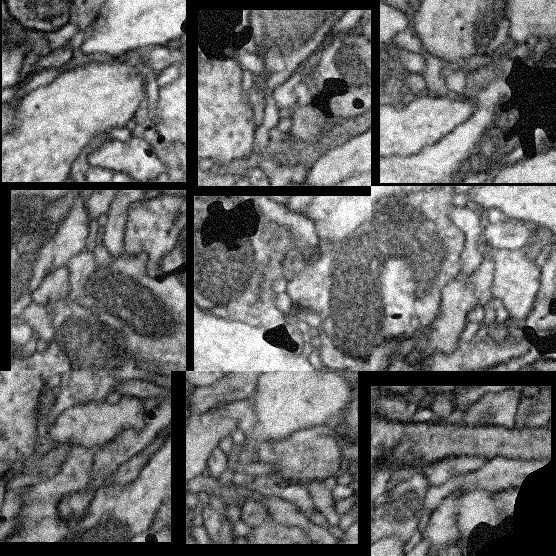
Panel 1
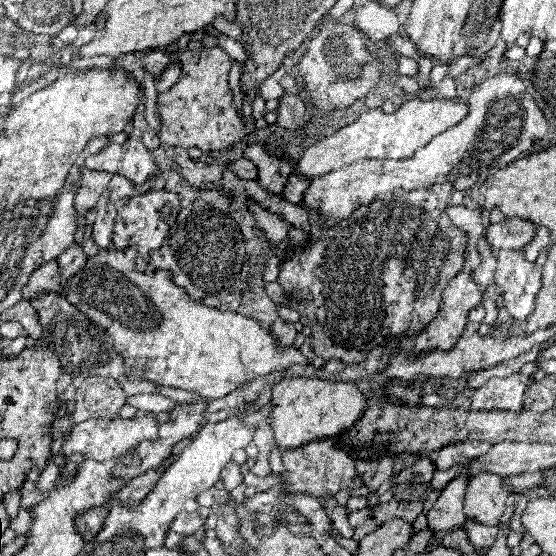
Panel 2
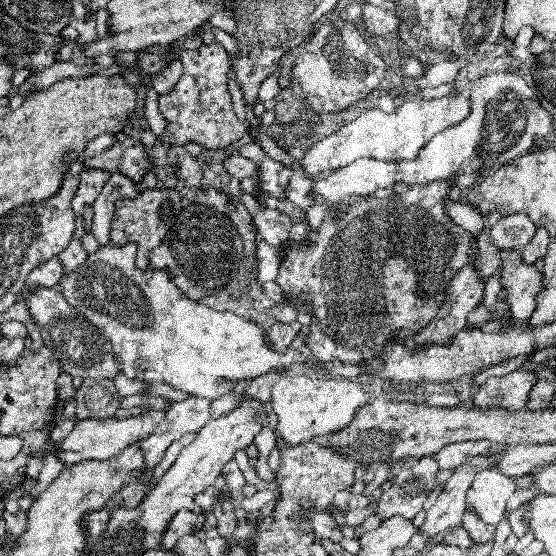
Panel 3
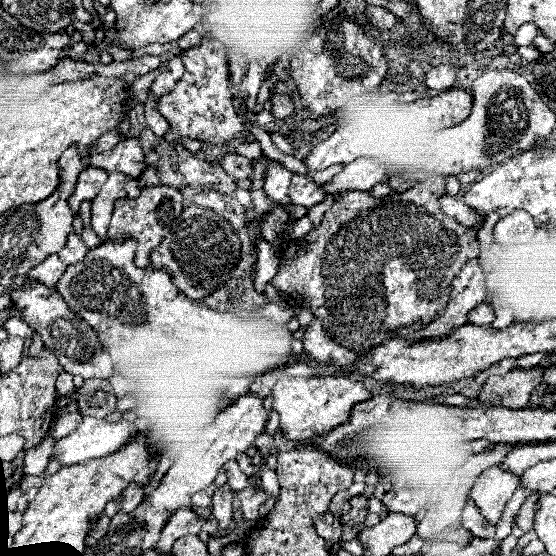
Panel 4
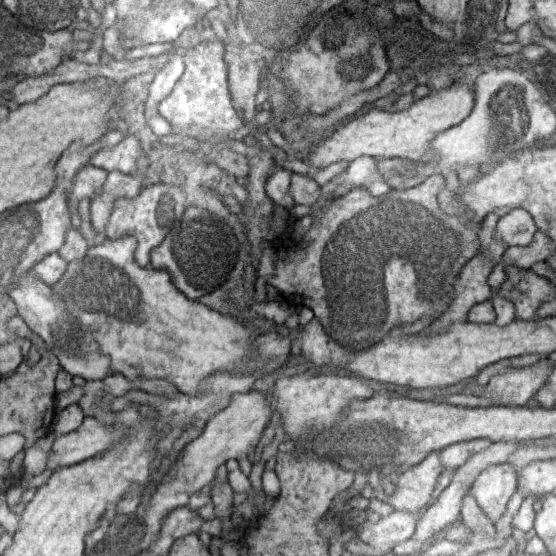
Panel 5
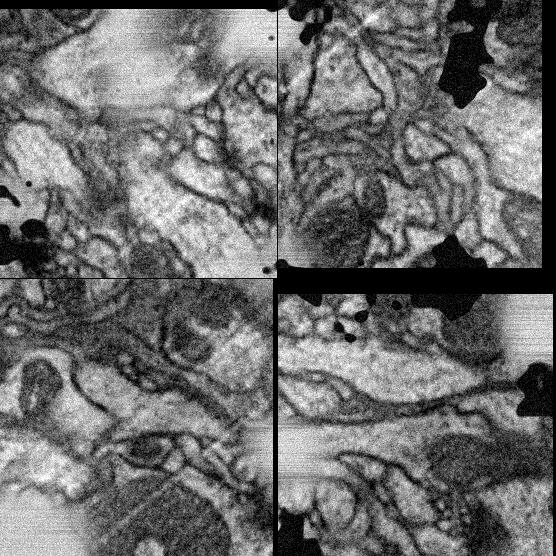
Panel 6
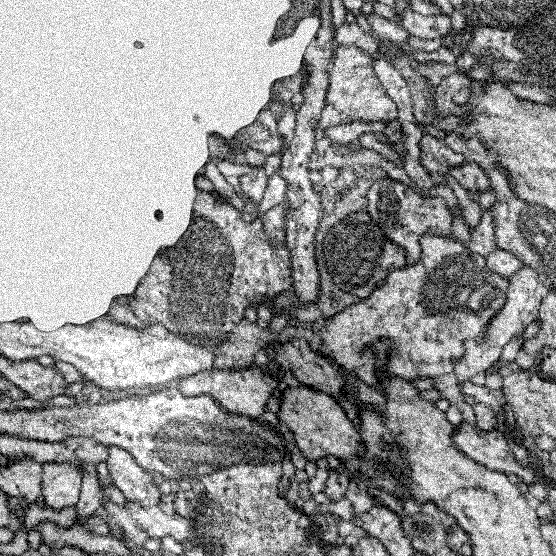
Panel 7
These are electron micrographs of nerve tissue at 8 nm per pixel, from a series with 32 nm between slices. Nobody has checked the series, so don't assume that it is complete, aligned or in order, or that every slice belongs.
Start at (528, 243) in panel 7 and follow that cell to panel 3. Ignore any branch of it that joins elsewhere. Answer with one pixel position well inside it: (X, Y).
(5, 250)

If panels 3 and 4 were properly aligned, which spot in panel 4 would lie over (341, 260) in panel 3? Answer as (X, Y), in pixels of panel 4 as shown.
(341, 260)

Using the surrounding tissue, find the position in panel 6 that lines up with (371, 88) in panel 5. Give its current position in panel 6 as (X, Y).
(178, 367)

